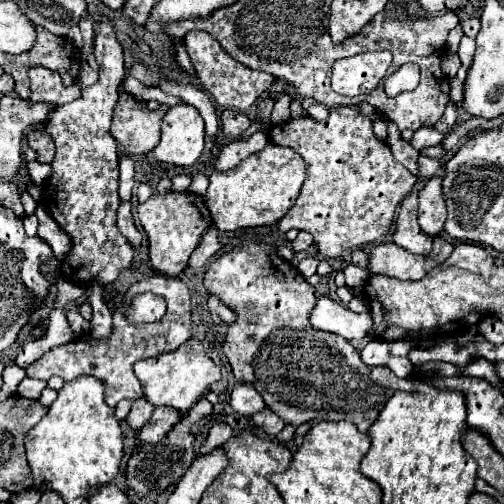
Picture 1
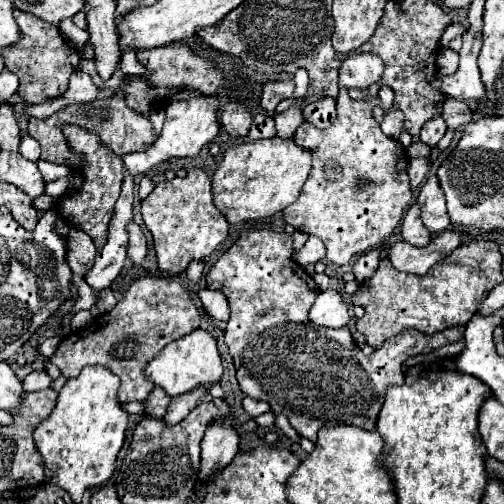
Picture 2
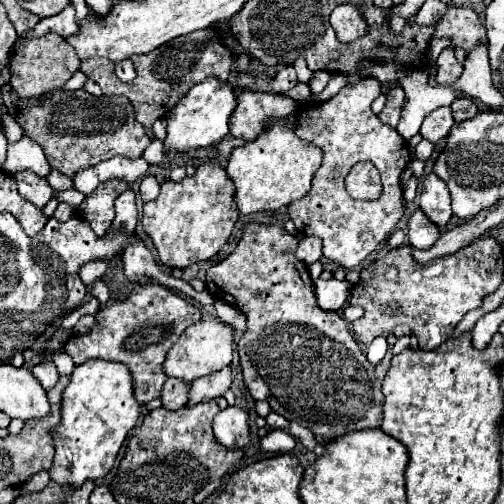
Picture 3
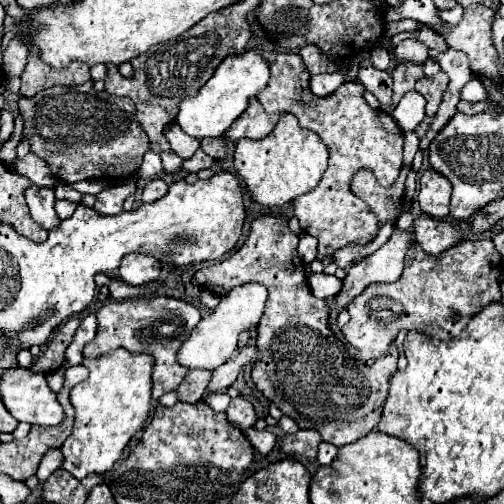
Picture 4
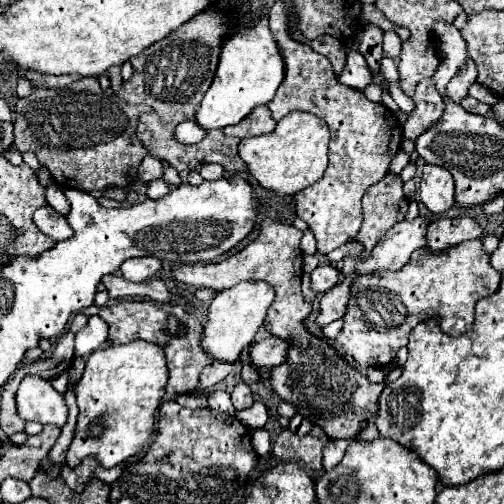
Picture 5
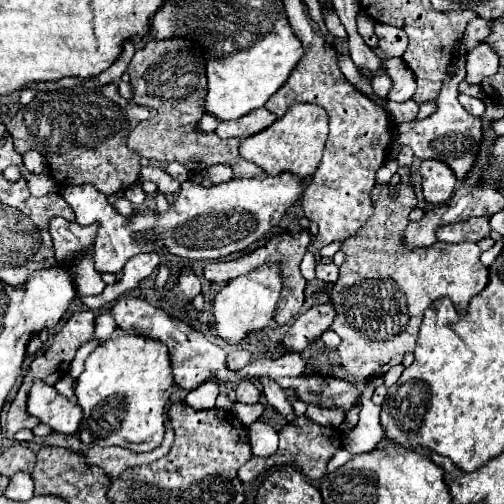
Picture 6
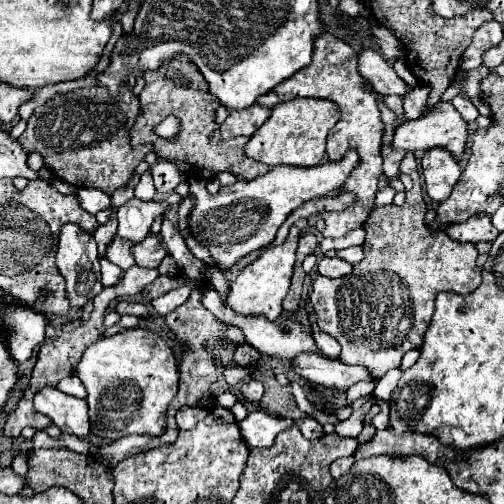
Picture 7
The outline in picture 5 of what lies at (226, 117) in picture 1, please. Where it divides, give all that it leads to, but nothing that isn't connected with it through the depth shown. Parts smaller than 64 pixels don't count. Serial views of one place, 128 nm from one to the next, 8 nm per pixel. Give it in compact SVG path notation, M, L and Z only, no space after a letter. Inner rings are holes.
M256 106L244 120L240 120L240 124L236 124L232 128L224 128L224 134L236 136L236 138L248 138L248 136L268 134L274 130L274 126L276 126L276 122L272 120L268 108Z

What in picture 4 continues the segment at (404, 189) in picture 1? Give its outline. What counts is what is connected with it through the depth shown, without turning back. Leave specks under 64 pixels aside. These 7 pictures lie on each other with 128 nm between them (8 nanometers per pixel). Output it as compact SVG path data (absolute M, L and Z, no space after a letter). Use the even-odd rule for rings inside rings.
M278 54L276 62L270 66L268 86L258 94L260 104L266 112L290 112L298 118L300 126L316 132L328 152L328 168L322 174L320 184L306 196L294 200L294 216L300 222L302 232L318 238L318 254L332 256L348 244L370 244L378 234L378 218L368 208L366 202L356 198L348 184L356 170L372 168L382 186L392 186L402 168L402 144L404 134L390 114L382 110L368 108L364 100L364 84L348 82L340 86L330 96L318 98L310 90L310 74L298 54Z

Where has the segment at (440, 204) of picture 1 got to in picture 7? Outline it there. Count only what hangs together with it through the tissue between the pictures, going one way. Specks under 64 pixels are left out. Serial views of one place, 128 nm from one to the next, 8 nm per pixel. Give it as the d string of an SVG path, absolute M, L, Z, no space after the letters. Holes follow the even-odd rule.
M432 148L424 152L420 164L424 174L426 194L434 202L446 200L462 174L460 164L450 156L450 152L444 152L440 148Z

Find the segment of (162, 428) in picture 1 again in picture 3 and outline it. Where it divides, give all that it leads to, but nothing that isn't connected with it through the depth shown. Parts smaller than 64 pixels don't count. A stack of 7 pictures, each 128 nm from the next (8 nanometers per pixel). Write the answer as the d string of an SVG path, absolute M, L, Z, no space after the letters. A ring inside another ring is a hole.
M230 366L222 368L220 372L214 372L212 376L204 376L200 380L194 380L190 390L188 390L188 402L186 406L196 406L198 402L214 400L222 396L230 388Z

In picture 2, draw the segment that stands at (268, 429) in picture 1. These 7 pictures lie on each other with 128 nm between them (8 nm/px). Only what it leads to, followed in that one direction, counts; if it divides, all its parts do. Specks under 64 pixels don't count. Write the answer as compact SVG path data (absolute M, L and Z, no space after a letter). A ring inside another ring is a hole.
M274 414L274 424L276 424L276 428L278 428L284 436L288 436L292 442L300 442L298 432L288 424L288 418L284 418L282 414Z

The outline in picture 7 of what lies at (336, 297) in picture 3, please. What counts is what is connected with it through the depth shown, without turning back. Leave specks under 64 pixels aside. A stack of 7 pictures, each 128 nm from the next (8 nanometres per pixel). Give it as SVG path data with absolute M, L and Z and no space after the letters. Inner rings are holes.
M324 256L320 262L318 262L318 274L320 276L326 276L326 278L340 278L340 276L346 276L348 272L352 270L352 264L332 256Z

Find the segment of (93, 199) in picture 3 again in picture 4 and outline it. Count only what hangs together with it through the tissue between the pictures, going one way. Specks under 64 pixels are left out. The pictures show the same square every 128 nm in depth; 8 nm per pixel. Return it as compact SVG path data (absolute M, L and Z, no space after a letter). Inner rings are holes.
M124 184L124 186L112 186L96 194L96 202L92 210L100 216L116 216L122 212L122 204L128 198L128 194L134 194L136 186Z

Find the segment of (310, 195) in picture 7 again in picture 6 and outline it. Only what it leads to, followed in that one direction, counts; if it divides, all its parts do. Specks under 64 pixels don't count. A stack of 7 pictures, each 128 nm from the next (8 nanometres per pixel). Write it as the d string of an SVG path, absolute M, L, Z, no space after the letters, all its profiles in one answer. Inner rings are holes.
M280 174L276 178L232 178L222 184L212 184L208 188L186 180L180 194L174 198L166 212L158 210L138 210L132 220L120 216L92 184L60 188L60 196L72 206L76 214L76 224L90 226L98 222L98 232L94 238L94 268L104 274L118 274L126 260L142 252L168 250L186 260L214 260L248 248L252 242L268 234L284 212L300 200L304 182L292 174Z

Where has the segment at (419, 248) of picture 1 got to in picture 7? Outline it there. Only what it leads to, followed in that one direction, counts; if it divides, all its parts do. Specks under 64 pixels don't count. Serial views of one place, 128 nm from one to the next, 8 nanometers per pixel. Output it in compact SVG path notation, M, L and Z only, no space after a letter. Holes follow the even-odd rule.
M476 214L472 218L468 218L466 222L448 226L444 232L452 240L456 240L456 242L472 242L472 244L478 244L478 242L494 242L496 236L500 234L492 226L488 214Z

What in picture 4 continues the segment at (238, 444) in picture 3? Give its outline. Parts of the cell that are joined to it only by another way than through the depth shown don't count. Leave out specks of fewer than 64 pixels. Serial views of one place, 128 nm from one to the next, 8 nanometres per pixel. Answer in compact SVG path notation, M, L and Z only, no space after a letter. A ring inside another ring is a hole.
M242 396L234 398L226 410L226 416L228 416L228 422L236 428L240 428L242 432L246 432L248 428L252 428L258 420L252 404L248 400L244 400Z

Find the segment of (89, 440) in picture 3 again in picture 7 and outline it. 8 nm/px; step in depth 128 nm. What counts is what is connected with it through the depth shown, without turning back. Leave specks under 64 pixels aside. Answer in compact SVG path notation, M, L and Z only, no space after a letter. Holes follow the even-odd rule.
M134 328L90 344L76 366L76 376L88 392L86 402L90 408L90 430L94 436L118 440L128 434L160 436L166 430L166 408L178 392L178 368L172 350L158 334L144 328Z

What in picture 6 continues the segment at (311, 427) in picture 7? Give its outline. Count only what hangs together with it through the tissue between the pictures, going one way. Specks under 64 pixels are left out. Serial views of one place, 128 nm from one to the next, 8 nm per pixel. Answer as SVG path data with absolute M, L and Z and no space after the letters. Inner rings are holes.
M260 376L258 380L260 380L260 384L262 384L262 392L264 392L268 404L274 406L288 422L292 422L296 416L294 416L294 412L292 412L290 402L288 402L286 396L284 396L284 390L276 384L276 380L272 380L272 378L268 378L268 376Z

